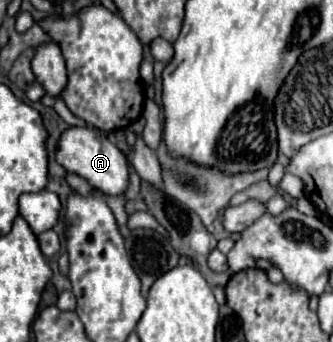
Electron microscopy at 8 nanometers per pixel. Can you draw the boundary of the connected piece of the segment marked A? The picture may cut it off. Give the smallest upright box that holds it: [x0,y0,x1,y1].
[56,127,130,197]

